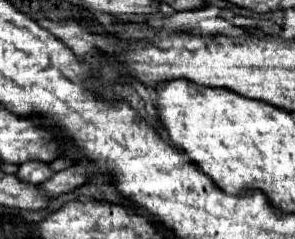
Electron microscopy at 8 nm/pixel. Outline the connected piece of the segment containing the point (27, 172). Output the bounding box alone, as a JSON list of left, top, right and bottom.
[16,162,54,184]

